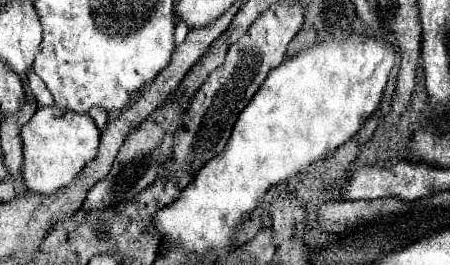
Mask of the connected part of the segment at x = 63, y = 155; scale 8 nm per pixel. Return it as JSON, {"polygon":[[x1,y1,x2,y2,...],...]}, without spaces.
{"polygon":[[56,105,38,107,34,117,22,127,22,143,24,143,24,163,22,163,24,183,30,191,48,195,70,185,84,169,84,165,92,161,92,157,96,157,100,129,84,113,60,109]]}

